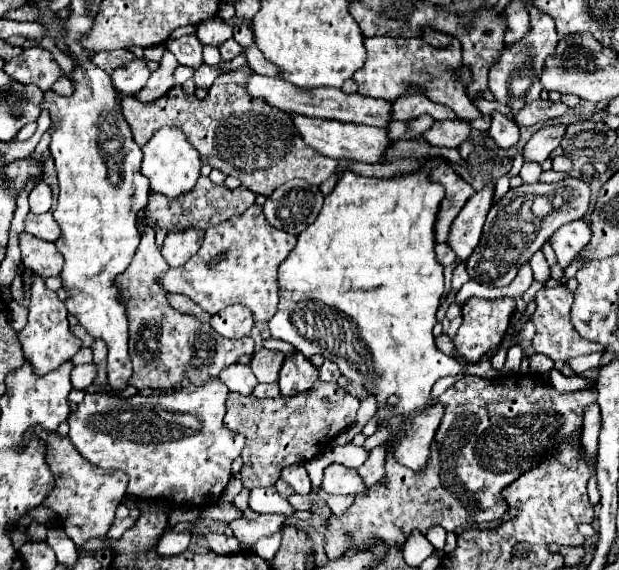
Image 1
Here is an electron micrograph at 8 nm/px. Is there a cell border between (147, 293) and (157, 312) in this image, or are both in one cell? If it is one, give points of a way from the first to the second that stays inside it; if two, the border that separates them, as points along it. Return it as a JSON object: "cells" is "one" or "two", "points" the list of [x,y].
{"cells":"one","points":[[155,312]]}

